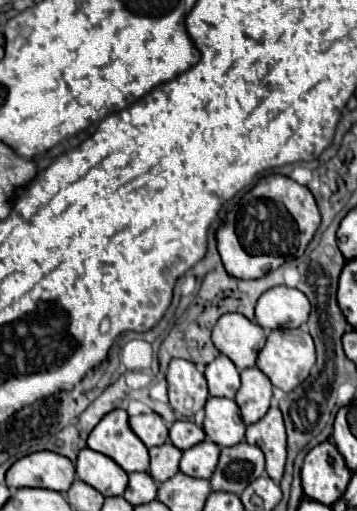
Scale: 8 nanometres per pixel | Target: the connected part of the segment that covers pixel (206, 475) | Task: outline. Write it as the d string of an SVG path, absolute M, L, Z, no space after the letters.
M210 439L198 443L196 447L190 447L184 451L182 461L180 461L180 471L190 475L190 477L200 477L200 479L210 479L212 471L216 469L220 449L216 443Z

